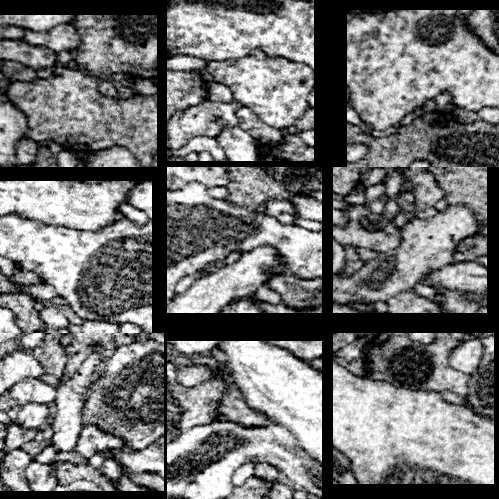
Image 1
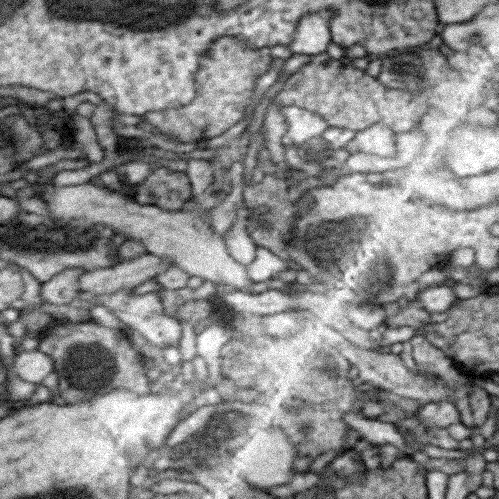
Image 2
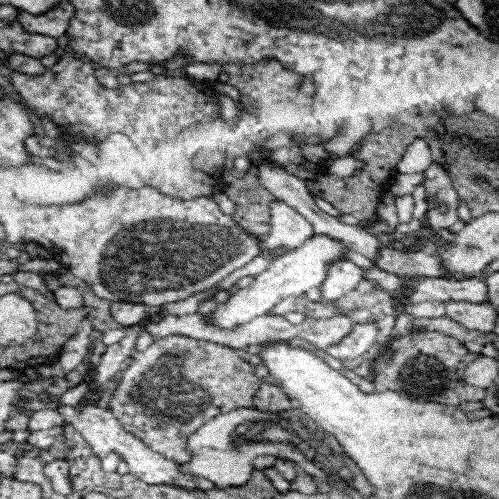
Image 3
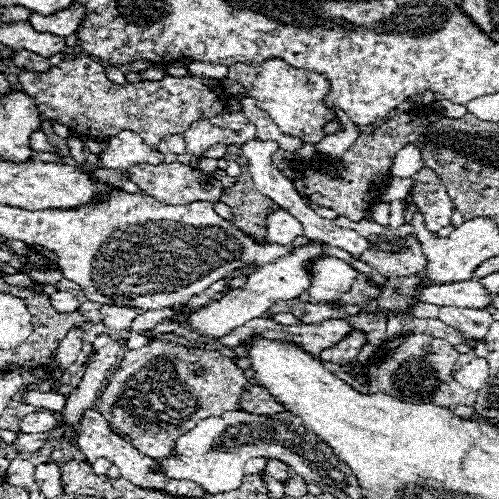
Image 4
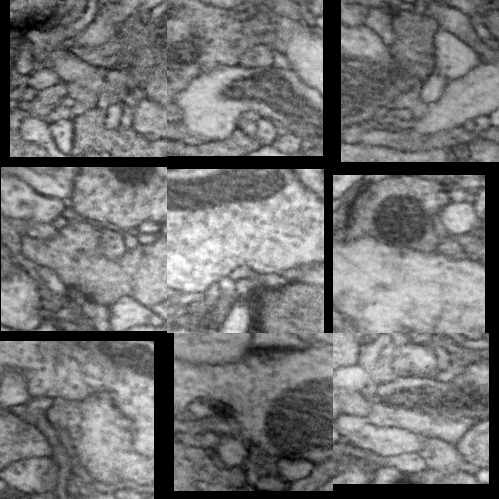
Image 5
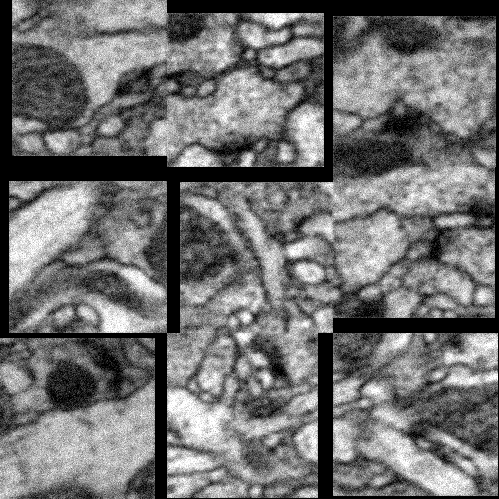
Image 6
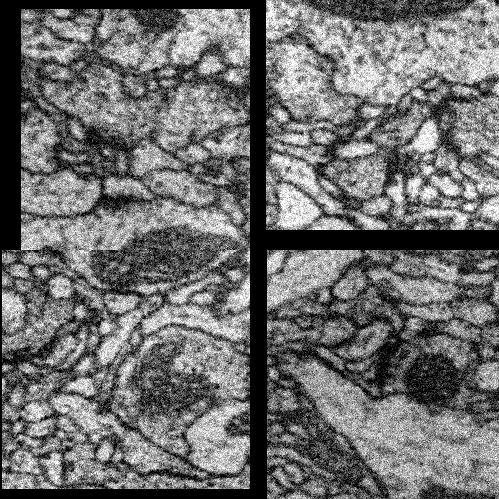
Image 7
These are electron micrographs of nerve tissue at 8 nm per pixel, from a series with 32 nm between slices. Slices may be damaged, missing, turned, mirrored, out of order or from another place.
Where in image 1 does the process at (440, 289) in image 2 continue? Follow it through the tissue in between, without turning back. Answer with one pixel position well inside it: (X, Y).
(55, 318)

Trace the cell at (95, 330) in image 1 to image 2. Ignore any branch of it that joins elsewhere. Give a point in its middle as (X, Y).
(367, 316)

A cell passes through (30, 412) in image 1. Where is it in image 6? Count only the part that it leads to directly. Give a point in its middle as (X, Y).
(307, 272)

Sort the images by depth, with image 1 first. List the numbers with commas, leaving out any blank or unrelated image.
1, 6, 4, 3, 7, 5, 2

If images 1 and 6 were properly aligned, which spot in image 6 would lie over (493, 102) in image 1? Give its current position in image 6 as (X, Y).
(348, 109)

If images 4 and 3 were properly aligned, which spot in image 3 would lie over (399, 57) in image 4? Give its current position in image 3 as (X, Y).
(391, 59)

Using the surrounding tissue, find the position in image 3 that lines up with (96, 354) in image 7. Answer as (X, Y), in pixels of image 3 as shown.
(103, 362)

